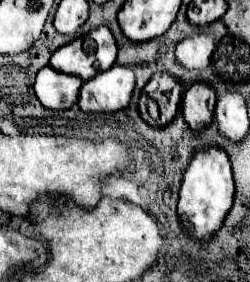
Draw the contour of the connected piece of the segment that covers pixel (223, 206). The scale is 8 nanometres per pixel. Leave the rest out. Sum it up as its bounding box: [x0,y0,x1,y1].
[178,146,234,240]

